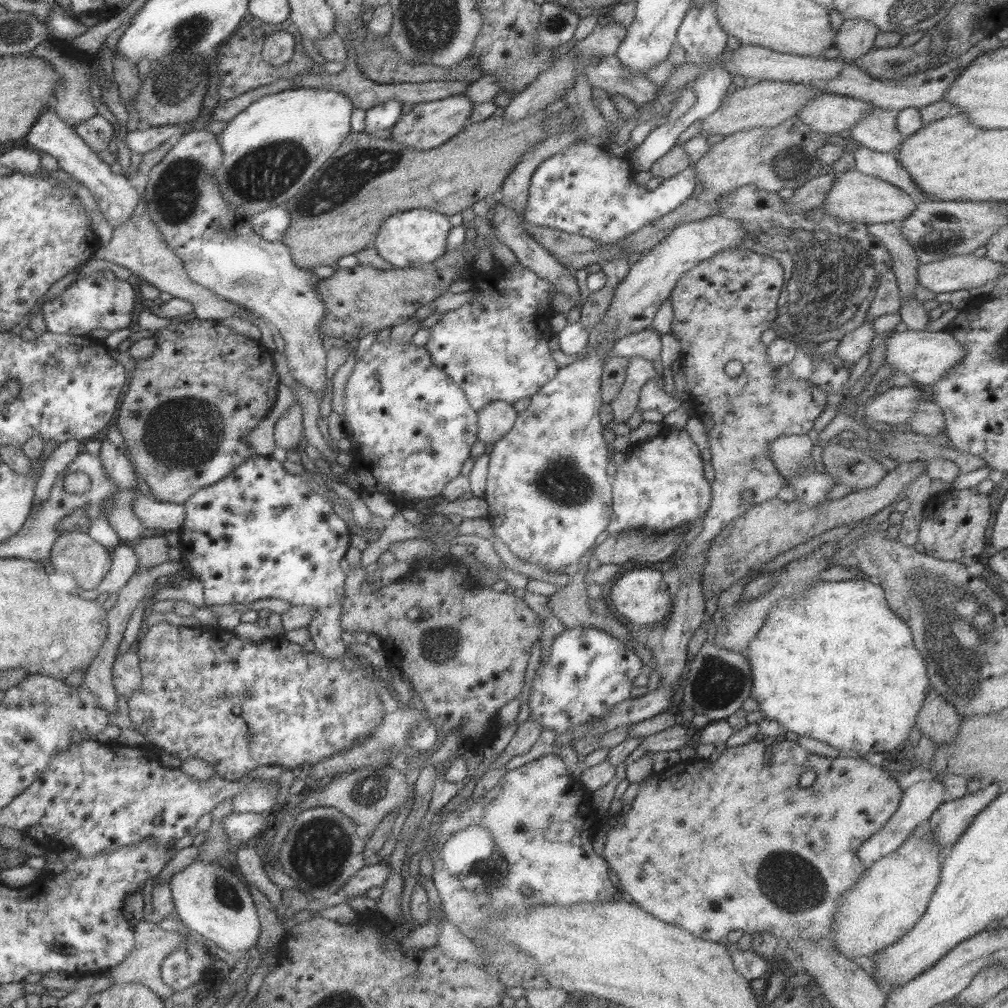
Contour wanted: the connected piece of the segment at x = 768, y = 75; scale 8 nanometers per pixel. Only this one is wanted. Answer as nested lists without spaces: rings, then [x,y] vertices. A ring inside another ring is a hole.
[[[989,35],[975,45],[969,47],[965,53],[951,59],[943,65],[926,69],[924,72],[909,76],[901,81],[878,80],[862,72],[860,68],[847,64],[837,59],[815,59],[810,56],[797,56],[783,54],[752,44],[739,44],[739,47],[731,52],[723,50],[719,56],[720,66],[724,66],[731,77],[741,75],[748,83],[761,81],[787,82],[788,84],[811,85],[821,93],[849,96],[856,100],[873,104],[876,108],[896,113],[902,109],[919,109],[933,102],[942,100],[949,91],[953,82],[962,74],[975,56],[981,52],[989,52],[1001,46],[997,35]]]

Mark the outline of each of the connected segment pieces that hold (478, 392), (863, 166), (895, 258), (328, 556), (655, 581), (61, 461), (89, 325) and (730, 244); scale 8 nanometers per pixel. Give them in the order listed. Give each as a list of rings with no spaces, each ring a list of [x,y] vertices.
[[[493,261],[494,264],[488,272],[472,272],[472,287],[467,290],[471,300],[463,306],[457,306],[443,313],[429,328],[430,335],[424,345],[433,365],[449,375],[449,378],[465,393],[471,408],[476,411],[493,401],[513,404],[520,398],[530,397],[558,371],[547,345],[547,340],[553,333],[550,330],[549,319],[555,313],[550,300],[557,290],[553,288],[553,284],[539,278],[521,262],[517,261],[515,265],[505,268]]]
[[[859,145],[852,154],[853,163],[855,163],[854,168],[857,171],[889,182],[889,184],[905,191],[916,204],[933,200],[917,187],[917,183],[913,183],[913,179],[899,165],[893,152],[875,152],[873,149]]]
[[[894,222],[867,224],[867,232],[879,239],[892,258],[891,269],[897,281],[899,301],[903,303],[907,297],[909,299],[914,297],[917,266],[920,262],[917,260],[911,243],[901,235],[899,227]]]
[[[253,454],[249,456],[243,464],[239,464],[227,474],[212,485],[205,486],[195,491],[184,503],[185,518],[179,531],[175,534],[179,538],[179,550],[181,550],[181,561],[184,563],[184,570],[192,579],[197,579],[203,585],[203,599],[205,605],[217,604],[248,604],[255,600],[264,600],[265,598],[277,598],[289,602],[291,606],[310,606],[316,608],[316,616],[311,620],[310,625],[306,627],[311,640],[314,642],[314,650],[321,654],[323,658],[339,658],[341,654],[349,652],[349,649],[341,641],[340,634],[343,630],[340,628],[341,600],[344,595],[345,571],[339,567],[341,558],[345,557],[347,549],[350,547],[350,532],[347,524],[333,513],[332,500],[325,499],[317,492],[313,491],[307,484],[305,478],[300,475],[289,474],[281,463],[273,460],[270,456],[259,456]]]
[[[636,566],[629,572],[615,578],[611,586],[611,606],[616,611],[616,616],[621,616],[629,626],[651,627],[670,617],[672,600],[668,587],[663,582],[661,572],[650,570],[647,566]]]
[[[85,439],[68,440],[58,444],[43,463],[41,475],[35,483],[35,492],[32,500],[33,508],[37,508],[41,502],[47,500],[49,490],[53,486],[53,482],[59,478],[59,474],[67,468],[67,464],[82,451],[82,446]]]
[[[111,269],[96,271],[89,276],[71,281],[55,298],[43,303],[41,314],[47,331],[55,334],[88,335],[90,330],[119,330],[132,326],[135,290],[126,280],[119,280]]]
[[[709,216],[676,226],[661,242],[652,246],[641,258],[630,265],[625,278],[615,286],[613,298],[605,310],[601,326],[609,329],[611,337],[617,340],[625,334],[651,327],[651,320],[661,302],[667,300],[676,280],[698,262],[711,258],[716,252],[735,249],[745,238],[743,225],[738,220],[724,216]]]

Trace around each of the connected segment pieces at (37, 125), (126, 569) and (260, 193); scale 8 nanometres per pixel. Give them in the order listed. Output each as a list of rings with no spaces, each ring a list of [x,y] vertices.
[[[53,106],[42,111],[25,136],[25,140],[29,146],[33,147],[33,150],[52,156],[59,169],[69,173],[75,180],[88,188],[99,211],[112,229],[127,223],[134,216],[140,202],[139,192],[131,186],[127,177],[122,174],[113,174],[109,169],[110,165],[101,161],[74,130],[60,120]]]
[[[129,545],[110,549],[110,569],[95,590],[87,590],[87,600],[94,600],[103,593],[117,593],[136,572],[135,552]]]
[[[290,90],[280,91],[273,94],[267,94],[262,98],[259,98],[257,102],[253,102],[248,108],[245,108],[242,112],[239,112],[231,121],[226,121],[226,126],[218,134],[218,142],[221,146],[223,156],[221,156],[221,164],[219,168],[213,172],[213,181],[215,181],[215,187],[219,189],[219,195],[226,201],[228,206],[232,206],[234,210],[238,210],[240,214],[257,214],[273,208],[275,206],[283,206],[294,195],[297,190],[301,189],[303,185],[316,173],[321,165],[339,148],[339,146],[345,141],[345,138],[349,135],[352,129],[350,128],[350,119],[354,107],[352,103],[347,99],[345,94],[339,92],[331,92],[327,90]]]

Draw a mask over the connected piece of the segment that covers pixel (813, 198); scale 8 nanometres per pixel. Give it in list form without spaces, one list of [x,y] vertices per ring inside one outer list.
[[[836,173],[818,175],[811,180],[807,180],[804,185],[793,190],[793,196],[786,200],[788,212],[806,211],[821,206],[827,197],[827,190],[833,186],[833,178]]]

